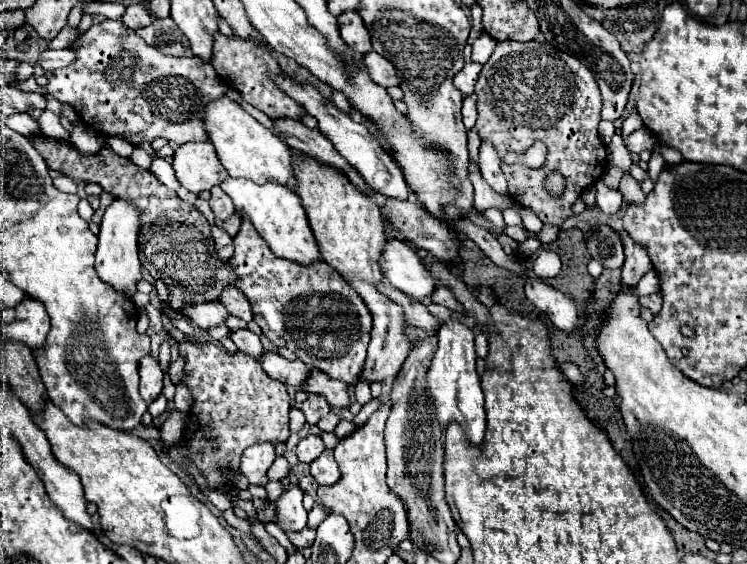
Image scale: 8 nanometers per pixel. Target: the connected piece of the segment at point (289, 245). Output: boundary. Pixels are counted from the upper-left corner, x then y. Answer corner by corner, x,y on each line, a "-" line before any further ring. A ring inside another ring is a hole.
228,176
220,184
220,188
232,198
234,208
254,224
256,232
268,242
270,250
276,256
290,258
290,260
294,260
298,264
300,262
302,264
310,264
310,262
320,258
318,246
314,244
314,236
310,232
308,218
306,218
306,212
304,212
304,206
300,202
298,194
290,192
282,184
266,182
266,184
258,186
252,180
248,180
248,178
232,178
232,176

